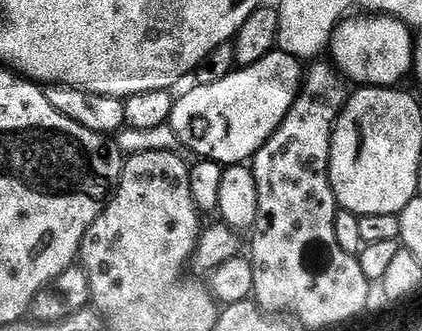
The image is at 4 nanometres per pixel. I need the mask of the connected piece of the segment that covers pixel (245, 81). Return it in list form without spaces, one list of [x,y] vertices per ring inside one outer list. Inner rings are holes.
[[[275,50],[264,58],[260,58],[260,62],[256,62],[247,68],[238,68],[232,74],[228,74],[228,78],[220,78],[220,82],[212,82],[212,86],[204,86],[198,84],[194,86],[191,92],[186,92],[181,97],[180,95],[174,101],[174,109],[170,115],[170,122],[168,125],[169,131],[174,131],[174,136],[186,148],[191,148],[195,153],[195,157],[203,160],[215,160],[217,164],[229,166],[231,164],[246,164],[255,154],[266,145],[266,139],[272,135],[284,122],[284,118],[288,114],[288,110],[292,110],[292,102],[296,102],[299,92],[302,90],[302,82],[304,79],[304,64],[303,61],[297,60],[296,57],[290,56],[287,52]]]

